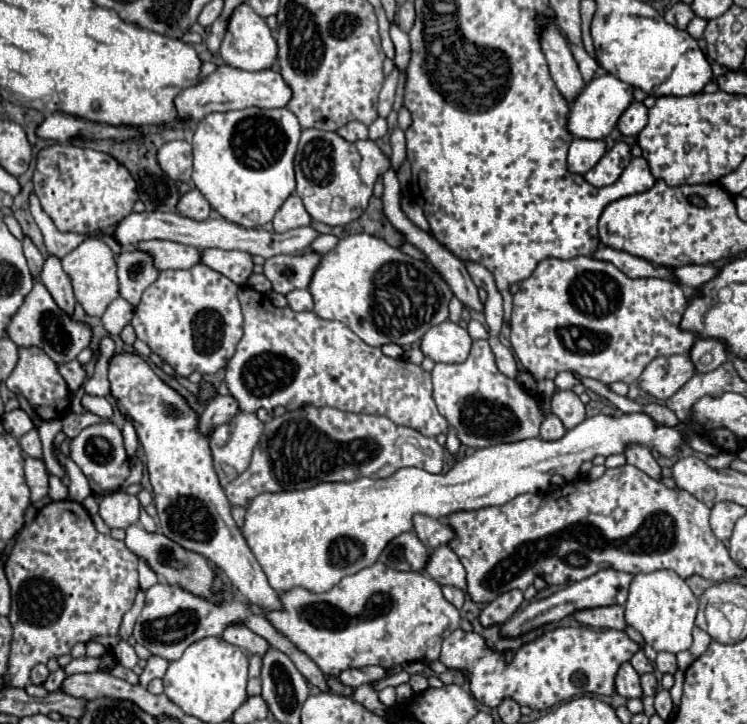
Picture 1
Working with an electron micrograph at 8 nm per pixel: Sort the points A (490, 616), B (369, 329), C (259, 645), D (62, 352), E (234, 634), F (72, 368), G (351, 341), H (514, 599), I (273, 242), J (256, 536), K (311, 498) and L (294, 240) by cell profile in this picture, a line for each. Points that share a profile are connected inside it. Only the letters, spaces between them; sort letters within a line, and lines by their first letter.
A H
B
C E
D
F
G
I L
J K

